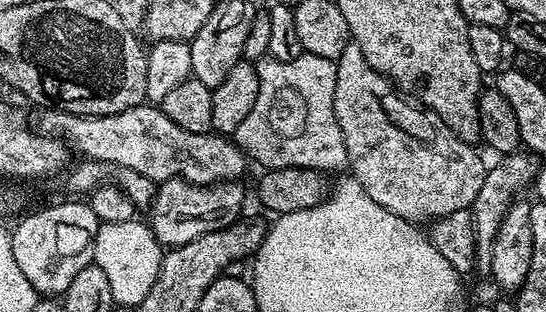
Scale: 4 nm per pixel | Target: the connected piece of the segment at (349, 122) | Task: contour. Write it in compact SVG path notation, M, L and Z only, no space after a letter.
M352 42L345 50L345 54L341 54L335 69L337 86L333 94L333 110L337 118L337 126L341 126L349 172L369 194L369 198L373 198L377 206L385 206L385 210L409 222L420 222L419 220L430 222L438 220L441 216L455 216L462 208L463 211L470 209L471 203L477 198L477 190L481 190L481 182L485 175L485 163L483 164L482 158L471 149L474 147L468 141L455 136L449 130L449 126L441 122L436 112L418 103L412 102L407 110L401 110L401 112L393 110L400 98L403 106L408 97L397 90L396 85L388 77L382 76L380 72L373 70L373 66L369 66L369 62L365 62L365 54L361 54L361 50L355 43Z

